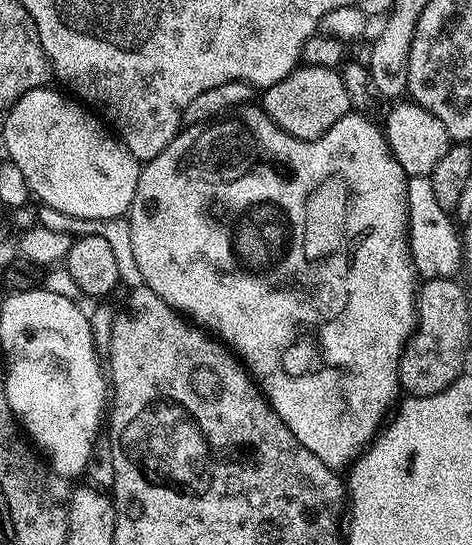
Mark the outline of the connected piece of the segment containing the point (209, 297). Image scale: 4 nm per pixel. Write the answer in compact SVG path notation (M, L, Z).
M244 106L242 110L232 114L230 117L220 117L208 122L206 126L191 125L186 129L180 130L179 134L175 136L175 140L164 151L157 153L157 157L146 160L142 164L139 180L137 181L137 193L133 193L133 201L129 212L129 220L131 219L131 255L135 258L135 267L139 270L139 275L143 278L140 280L145 286L153 289L153 293L157 293L157 297L161 297L161 301L165 301L176 313L182 313L184 316L190 317L198 326L206 329L212 336L222 340L257 380L259 390L262 391L267 402L271 404L272 409L277 413L277 417L281 417L281 421L285 421L285 425L293 433L293 437L297 437L297 441L301 441L301 445L305 445L305 449L309 449L309 453L313 453L313 457L318 457L332 470L342 472L344 469L350 468L351 464L371 446L372 439L379 434L385 420L388 418L389 412L396 406L397 400L401 395L399 358L403 356L403 348L407 346L407 340L411 338L411 333L414 331L417 322L417 272L411 256L411 242L407 236L407 230L409 229L407 180L409 176L395 159L380 124L370 123L365 117L367 116L366 114L348 113L345 117L341 117L341 121L337 121L337 125L333 125L333 129L329 129L319 139L298 139L287 133L285 129L277 126L267 116L262 106L251 106Z

